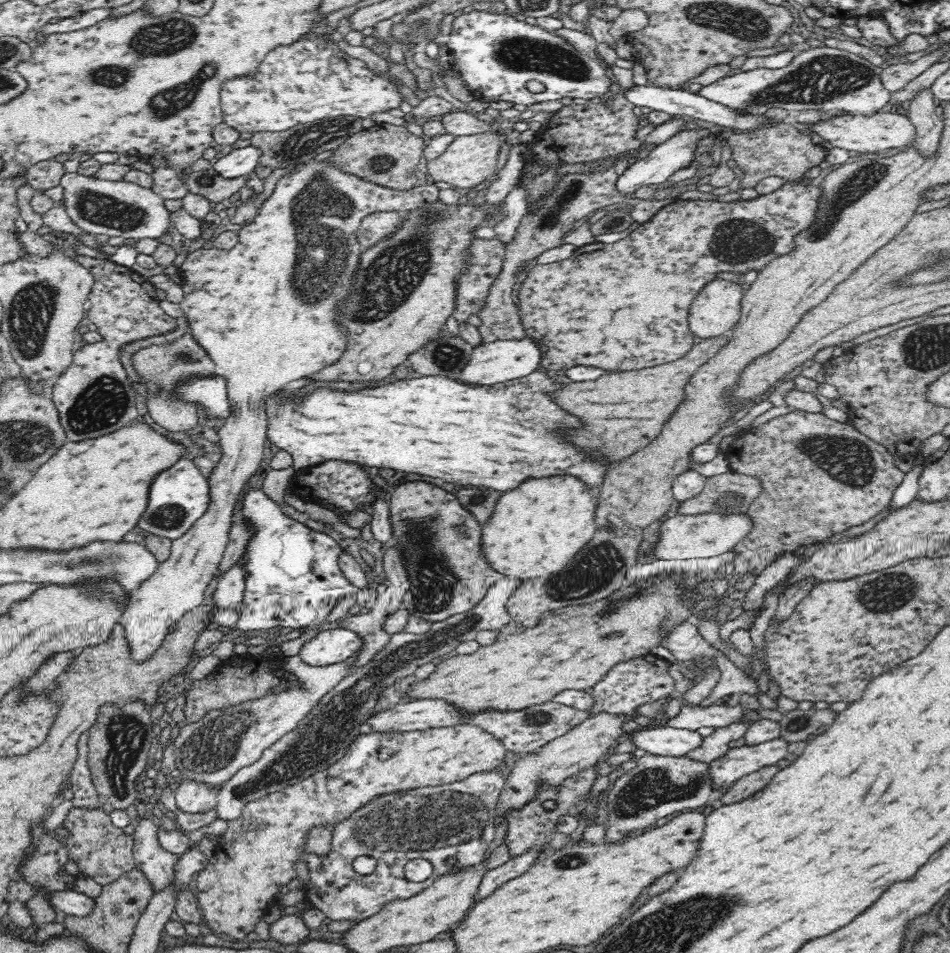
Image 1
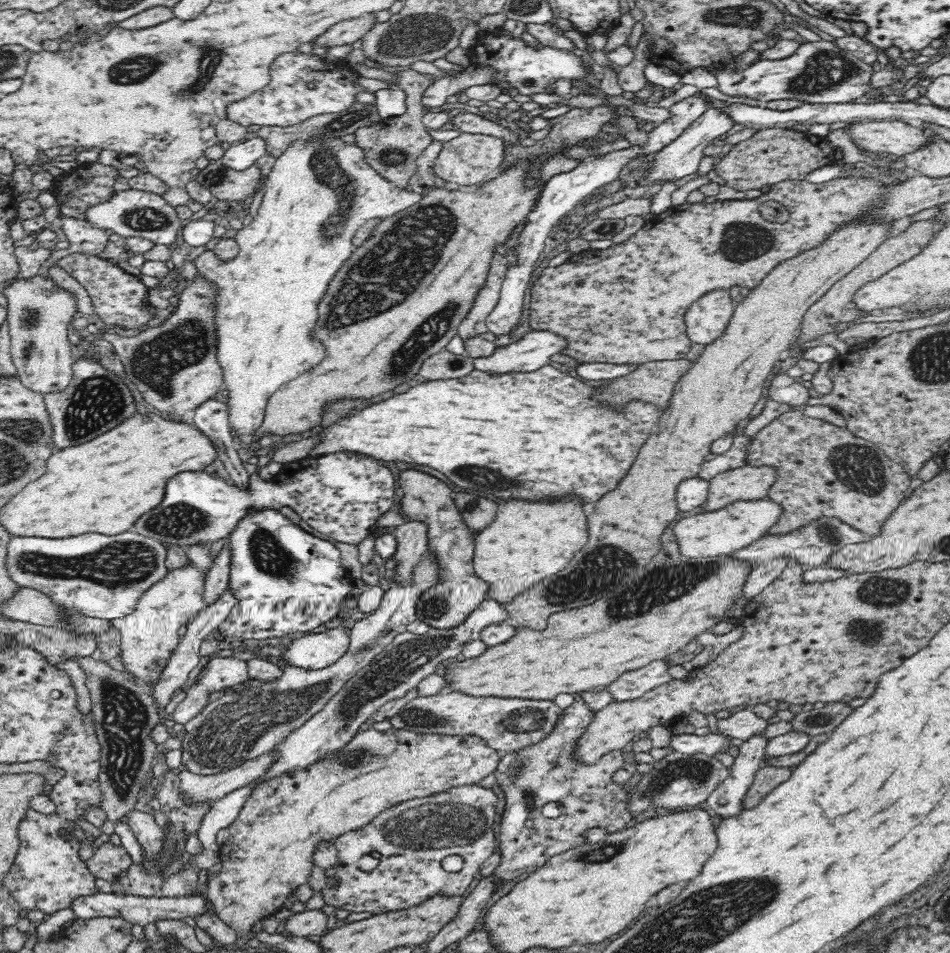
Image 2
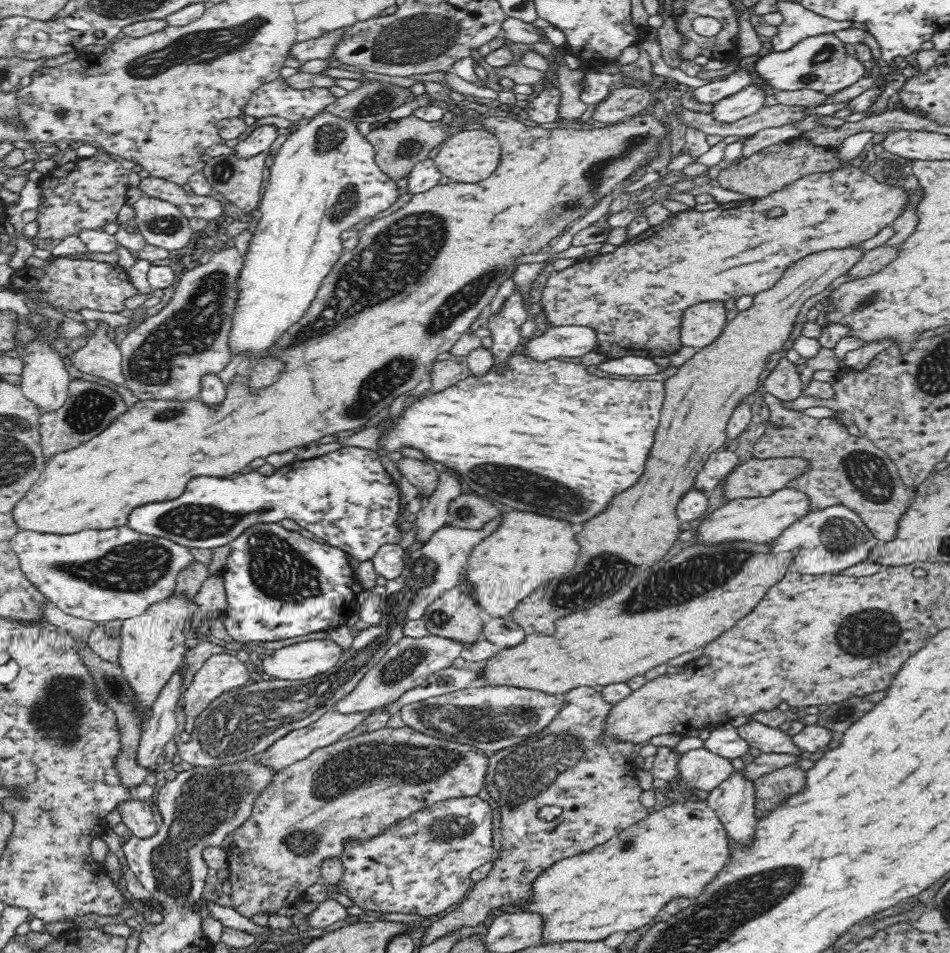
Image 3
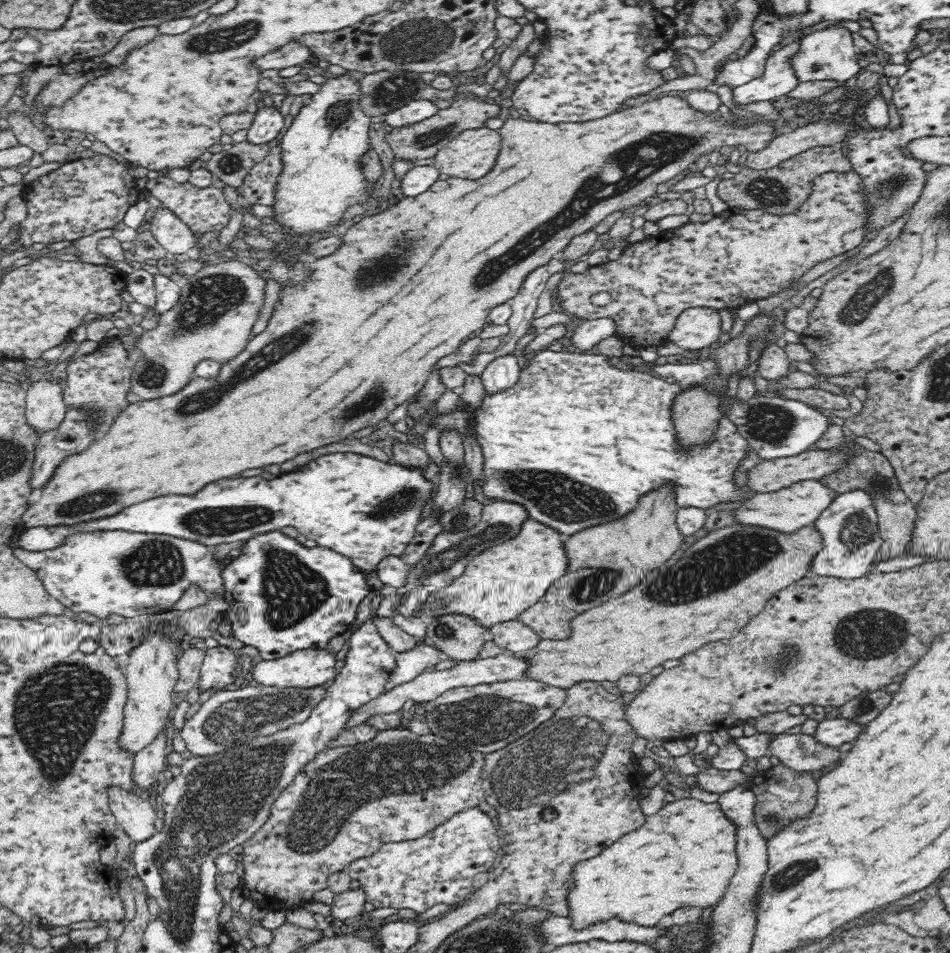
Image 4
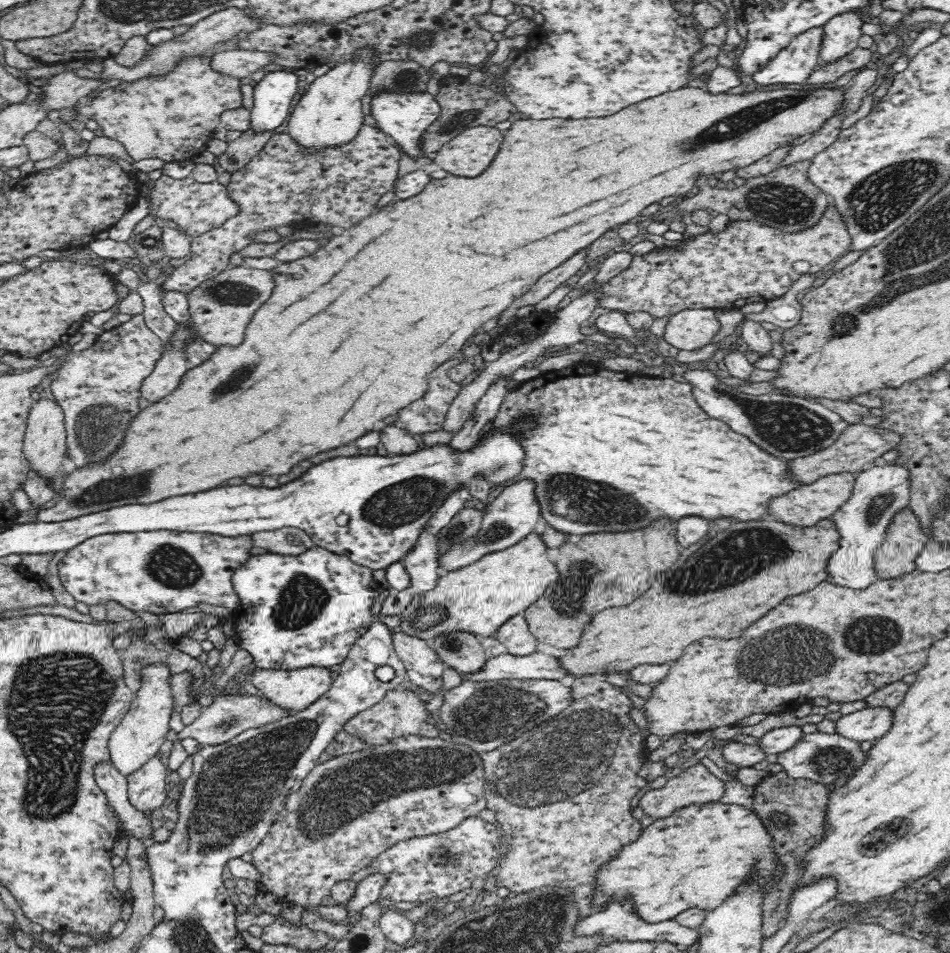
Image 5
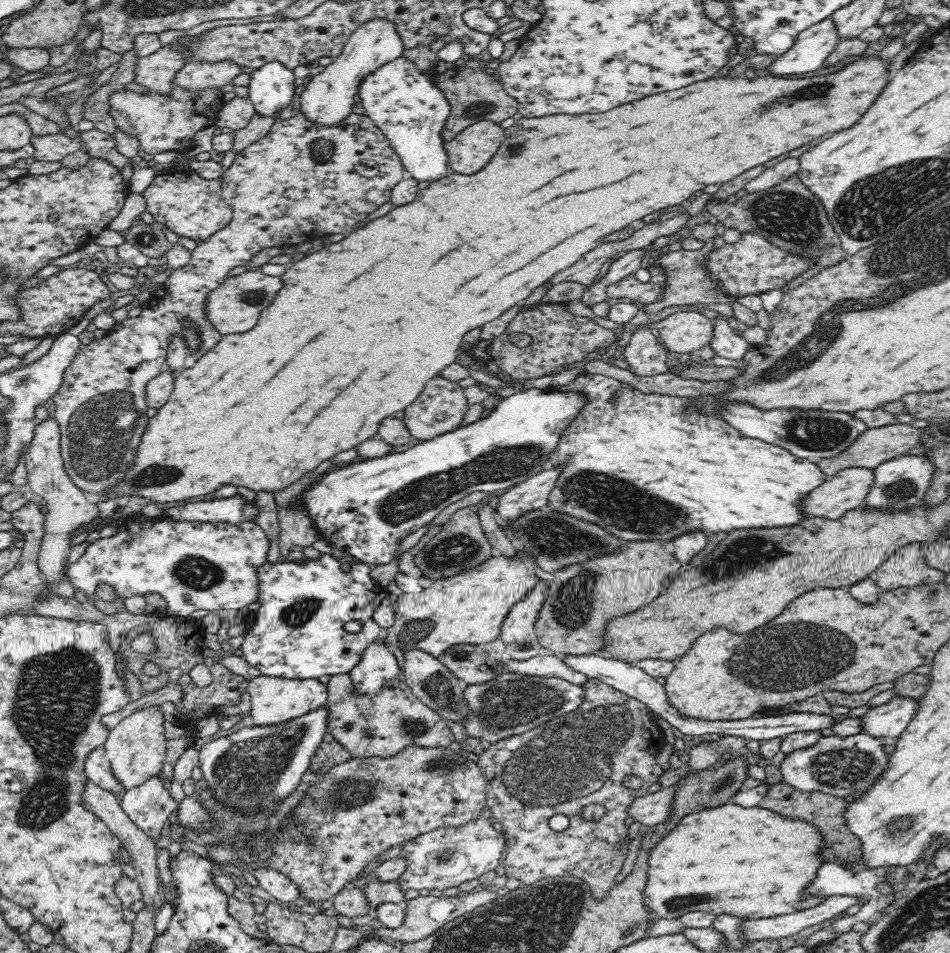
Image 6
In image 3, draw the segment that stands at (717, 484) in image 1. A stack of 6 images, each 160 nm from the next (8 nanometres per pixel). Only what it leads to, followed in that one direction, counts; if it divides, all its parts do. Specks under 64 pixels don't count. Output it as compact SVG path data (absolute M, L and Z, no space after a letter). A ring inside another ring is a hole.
M751 458L746 463L736 466L736 468L724 478L725 482L722 486L723 497L731 501L734 499L770 496L773 492L783 489L790 480L806 473L806 466L806 460L798 458Z

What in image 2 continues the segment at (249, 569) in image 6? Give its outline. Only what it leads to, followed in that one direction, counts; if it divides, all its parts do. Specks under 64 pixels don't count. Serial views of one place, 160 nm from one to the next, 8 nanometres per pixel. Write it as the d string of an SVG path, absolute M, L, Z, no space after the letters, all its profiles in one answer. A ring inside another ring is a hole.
M123 532L120 536L86 534L66 540L46 540L40 537L11 537L6 550L6 571L18 586L35 588L49 596L54 603L70 612L77 610L92 619L111 622L134 612L138 598L156 584L169 568L166 567L166 547L160 541L140 533Z

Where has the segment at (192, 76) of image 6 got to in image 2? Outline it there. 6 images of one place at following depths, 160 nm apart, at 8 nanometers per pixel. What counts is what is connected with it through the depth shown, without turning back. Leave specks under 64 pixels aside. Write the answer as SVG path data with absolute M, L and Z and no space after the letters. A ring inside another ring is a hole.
M376 12L368 17L358 16L331 26L316 39L320 46L344 46L360 40L377 23Z

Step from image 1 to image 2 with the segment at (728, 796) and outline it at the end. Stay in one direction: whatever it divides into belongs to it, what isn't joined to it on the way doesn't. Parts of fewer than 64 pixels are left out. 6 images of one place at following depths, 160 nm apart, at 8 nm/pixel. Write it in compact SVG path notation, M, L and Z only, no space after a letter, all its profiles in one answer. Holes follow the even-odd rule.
M764 764L754 774L754 782L750 784L744 798L742 798L743 808L754 808L762 800L763 796L774 790L778 784L788 780L790 767L772 766Z

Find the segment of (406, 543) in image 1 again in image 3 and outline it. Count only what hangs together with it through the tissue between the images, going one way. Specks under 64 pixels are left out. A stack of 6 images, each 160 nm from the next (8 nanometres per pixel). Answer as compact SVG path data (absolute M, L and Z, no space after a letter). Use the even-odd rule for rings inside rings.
M403 458L396 465L404 479L415 487L418 496L425 503L427 498L434 494L440 482L440 474L430 464L424 464L420 460ZM463 575L458 585L428 604L423 619L429 634L464 642L464 646L480 639L483 623L478 614L481 606L473 597L472 587Z

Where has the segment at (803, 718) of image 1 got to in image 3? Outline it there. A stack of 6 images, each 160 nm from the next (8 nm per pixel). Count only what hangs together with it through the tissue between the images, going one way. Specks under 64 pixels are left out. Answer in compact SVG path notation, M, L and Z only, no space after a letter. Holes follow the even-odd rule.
M850 697L842 702L828 704L826 710L819 710L816 725L826 727L833 733L843 733L855 720L862 718L873 704L868 703L865 697Z

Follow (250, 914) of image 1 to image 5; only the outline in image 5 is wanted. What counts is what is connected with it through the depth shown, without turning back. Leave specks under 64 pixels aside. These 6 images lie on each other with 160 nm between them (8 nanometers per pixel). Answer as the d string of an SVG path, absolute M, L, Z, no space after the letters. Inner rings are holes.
M396 736L396 738L393 738L386 744L378 744L378 746L368 745L366 748L356 752L346 752L346 754L334 756L330 760L322 760L304 777L302 786L296 792L290 792L286 796L285 804L278 813L274 825L271 826L266 837L252 852L251 864L258 871L259 882L256 883L258 893L272 894L281 902L293 902L306 908L312 906L318 907L320 902L322 902L322 898L331 896L331 889L334 887L334 884L342 880L351 880L352 874L370 865L374 858L377 858L383 851L391 848L394 844L402 840L450 831L455 826L460 825L466 817L478 815L481 810L487 808L486 783L486 775L483 774L483 763L480 762L479 753L476 753L475 750L472 750L470 746L466 746L466 744L460 744L460 740L456 740L454 736L451 736L449 741L443 741L440 737Z

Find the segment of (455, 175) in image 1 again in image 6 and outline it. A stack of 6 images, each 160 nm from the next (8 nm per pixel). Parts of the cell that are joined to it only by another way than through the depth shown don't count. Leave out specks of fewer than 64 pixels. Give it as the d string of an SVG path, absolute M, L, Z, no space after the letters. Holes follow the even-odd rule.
M481 120L459 132L452 141L445 142L450 172L474 174L482 170L500 148L504 132L499 123Z

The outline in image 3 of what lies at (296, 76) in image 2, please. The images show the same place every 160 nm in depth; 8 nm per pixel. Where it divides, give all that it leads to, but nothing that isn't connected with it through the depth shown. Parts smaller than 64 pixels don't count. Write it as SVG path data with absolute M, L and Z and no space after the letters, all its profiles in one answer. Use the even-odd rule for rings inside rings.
M279 77L257 88L250 97L250 100L248 100L248 104L242 108L242 116L252 116L256 120L266 118L266 116L280 116L280 118L297 122L302 120L302 118L314 118L314 116L324 111L326 107L329 107L338 98L330 93L330 88L314 86L299 90L290 87L285 80L286 78Z

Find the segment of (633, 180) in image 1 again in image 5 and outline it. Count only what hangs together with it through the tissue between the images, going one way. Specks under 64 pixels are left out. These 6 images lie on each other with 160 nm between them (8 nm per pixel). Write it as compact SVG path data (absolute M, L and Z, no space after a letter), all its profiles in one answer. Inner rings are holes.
M822 27L810 28L790 40L786 48L782 48L764 68L753 74L757 88L804 85L810 73L818 66L820 42Z

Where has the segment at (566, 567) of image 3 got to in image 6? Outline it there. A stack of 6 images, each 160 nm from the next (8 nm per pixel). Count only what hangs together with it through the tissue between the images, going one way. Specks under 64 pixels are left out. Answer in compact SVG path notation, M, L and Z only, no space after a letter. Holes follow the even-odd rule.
M525 550L516 551L516 556L504 556L495 552L488 560L480 562L470 570L436 580L430 588L422 589L412 598L404 594L404 598L396 601L395 623L383 632L384 641L390 644L394 652L406 652L417 648L436 658L441 658L446 648L456 644L482 645L492 642L499 638L502 623L510 614L510 608L533 591L540 581L544 581L544 578L537 574L537 568L535 558Z

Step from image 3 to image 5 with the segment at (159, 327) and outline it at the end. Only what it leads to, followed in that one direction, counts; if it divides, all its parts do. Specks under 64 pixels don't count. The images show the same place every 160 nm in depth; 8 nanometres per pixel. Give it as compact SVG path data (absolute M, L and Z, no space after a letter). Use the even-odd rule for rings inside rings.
M238 265L218 272L214 278L204 280L187 293L188 316L186 322L176 322L176 330L170 339L163 342L162 357L155 363L154 371L140 384L141 396L150 403L158 403L168 396L189 372L187 368L188 346L196 340L214 346L217 350L238 346L244 340L244 332L249 327L256 311L271 297L274 290L272 273L263 269Z

